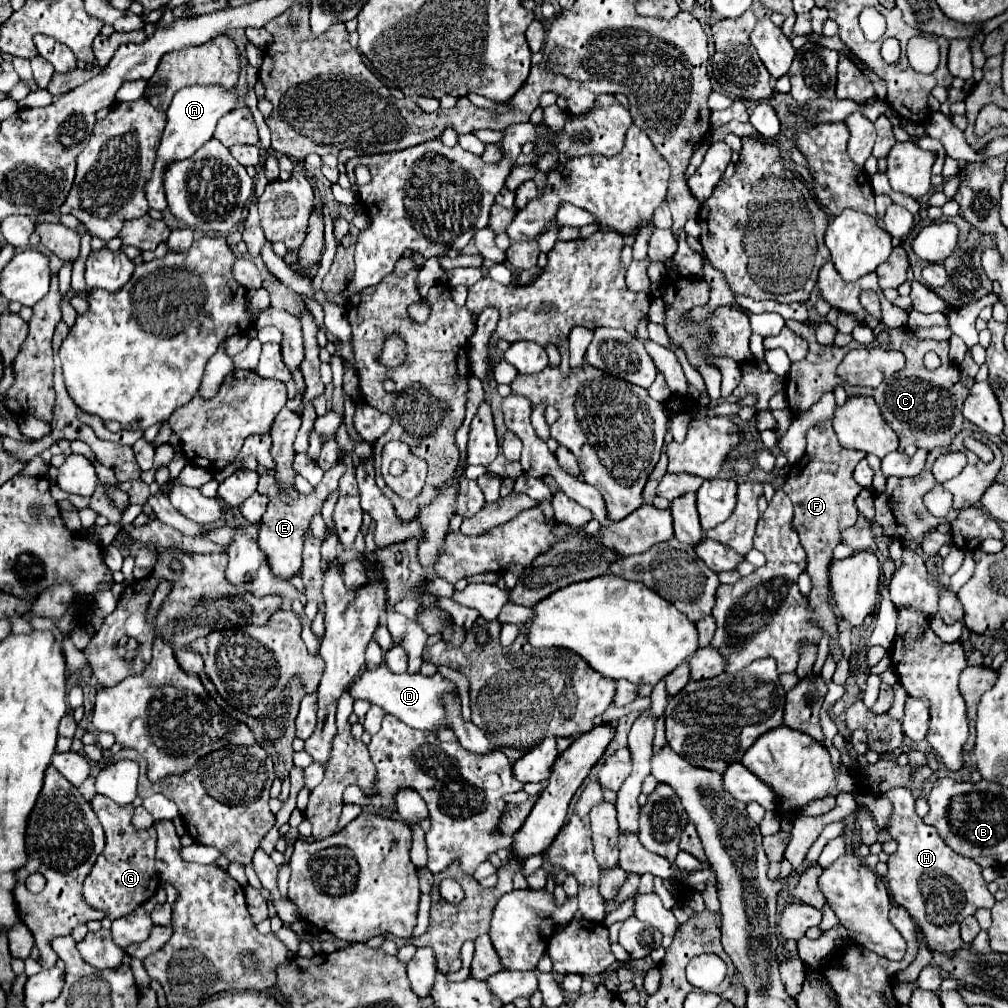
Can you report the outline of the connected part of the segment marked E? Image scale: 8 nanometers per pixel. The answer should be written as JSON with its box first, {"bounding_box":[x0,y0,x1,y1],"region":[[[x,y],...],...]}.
{"bounding_box":[257,463,346,581],"region":[[[336,463],[334,467],[330,467],[324,473],[322,481],[314,487],[312,493],[300,493],[296,489],[284,489],[282,493],[278,493],[280,487],[278,487],[276,477],[274,475],[260,475],[257,491],[268,497],[268,509],[266,509],[266,513],[262,515],[262,521],[260,521],[258,545],[268,555],[270,567],[272,567],[276,577],[286,581],[288,577],[300,573],[300,567],[302,567],[302,547],[304,547],[306,535],[310,531],[312,517],[322,511],[322,505],[328,499],[328,495],[338,489],[338,479],[344,475],[344,471],[346,471],[344,463]]]}

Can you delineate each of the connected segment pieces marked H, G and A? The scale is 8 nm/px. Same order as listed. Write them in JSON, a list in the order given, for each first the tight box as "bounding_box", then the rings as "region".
[{"bounding_box":[884,787,994,953],"region":[[[896,787],[896,789],[888,789],[884,793],[884,797],[888,797],[894,803],[894,817],[890,817],[890,829],[888,833],[892,835],[892,839],[898,841],[898,851],[890,855],[888,859],[888,887],[892,893],[892,899],[896,905],[902,905],[910,917],[914,919],[916,927],[922,929],[928,947],[932,951],[942,951],[942,953],[956,953],[964,941],[960,937],[960,923],[968,917],[974,915],[980,907],[992,909],[994,905],[994,897],[988,891],[988,883],[982,877],[982,867],[978,863],[974,863],[972,859],[964,859],[962,855],[954,853],[938,835],[938,831],[930,825],[926,825],[914,811],[914,795],[904,789],[904,787]]]},{"bounding_box":[82,795,160,921],"region":[[[96,795],[92,799],[92,809],[106,831],[106,847],[84,881],[82,897],[90,907],[106,911],[108,919],[114,921],[132,913],[138,905],[146,903],[160,885],[154,869],[156,829],[154,827],[144,831],[134,829],[132,825],[134,805],[116,805],[112,799],[104,795]]]},{"bounding_box":[144,85,236,211],"region":[[[192,85],[192,87],[184,87],[180,89],[168,111],[166,111],[166,129],[162,133],[162,141],[158,147],[158,157],[154,163],[154,171],[152,177],[146,181],[144,193],[148,199],[150,209],[158,209],[158,211],[166,211],[168,203],[166,203],[166,193],[164,193],[164,171],[168,165],[172,165],[176,159],[188,159],[196,153],[196,149],[212,139],[212,133],[216,129],[216,123],[222,115],[226,115],[228,111],[232,111],[236,107],[236,93],[234,89],[226,91],[226,89],[218,89],[218,85]]]}]

